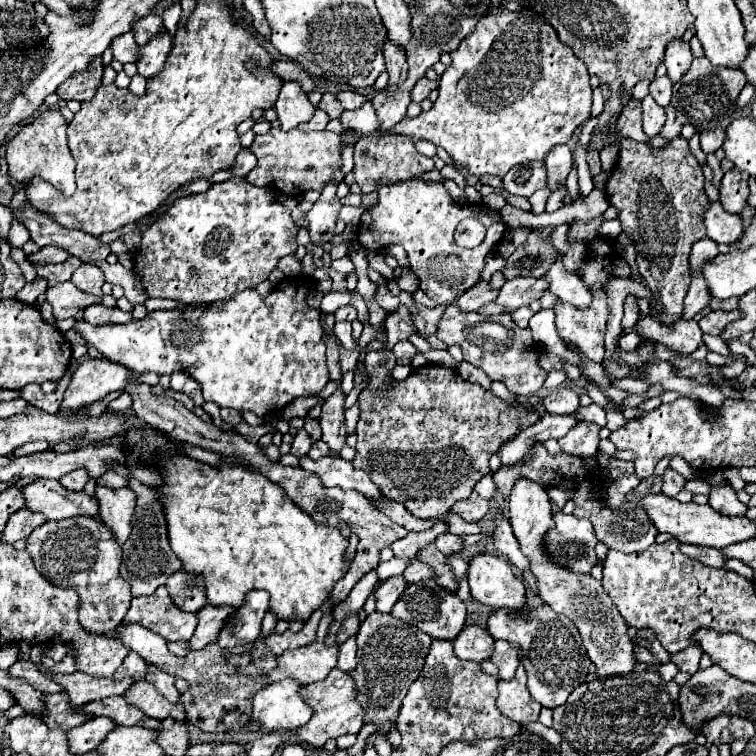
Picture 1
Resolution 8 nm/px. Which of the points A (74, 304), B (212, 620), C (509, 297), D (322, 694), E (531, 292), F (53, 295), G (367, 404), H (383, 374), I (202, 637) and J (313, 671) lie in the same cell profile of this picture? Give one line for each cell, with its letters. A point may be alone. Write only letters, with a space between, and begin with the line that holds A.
A F
B I
C E
D
G H
J

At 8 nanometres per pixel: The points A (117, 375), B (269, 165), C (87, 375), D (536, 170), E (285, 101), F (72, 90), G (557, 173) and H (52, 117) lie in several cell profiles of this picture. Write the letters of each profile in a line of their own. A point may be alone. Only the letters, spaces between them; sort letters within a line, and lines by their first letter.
A C
B
D
E
F
G
H

